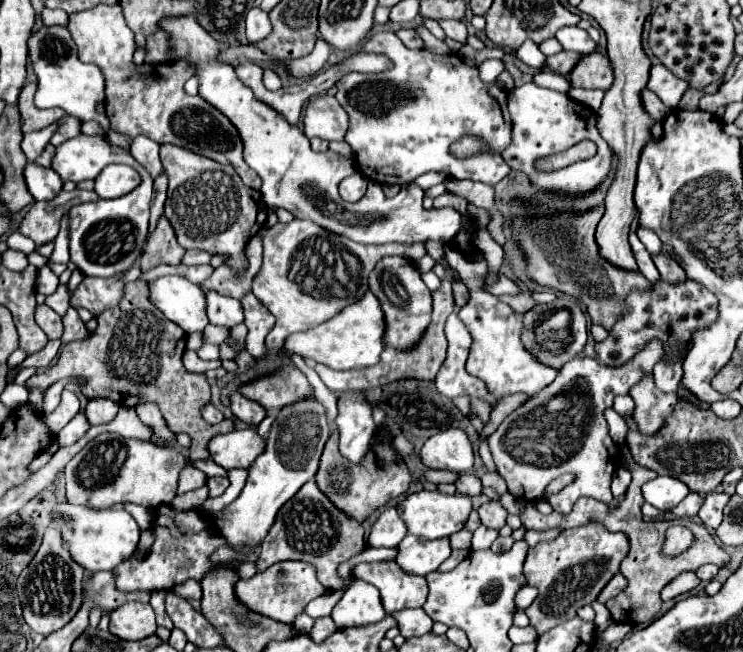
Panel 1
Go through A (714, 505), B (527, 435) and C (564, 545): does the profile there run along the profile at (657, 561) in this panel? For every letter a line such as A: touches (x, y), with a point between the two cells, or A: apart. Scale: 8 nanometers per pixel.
A: touches (703, 525)
B: touches (576, 501)
C: touches (609, 530)

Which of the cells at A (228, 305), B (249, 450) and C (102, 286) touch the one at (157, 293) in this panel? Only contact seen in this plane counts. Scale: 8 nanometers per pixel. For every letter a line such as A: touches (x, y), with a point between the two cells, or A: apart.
A: touches (205, 309)
B: apart
C: apart

